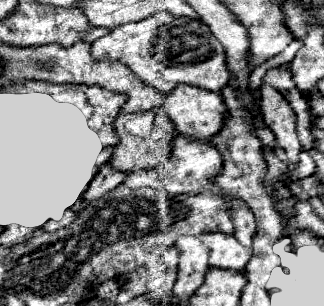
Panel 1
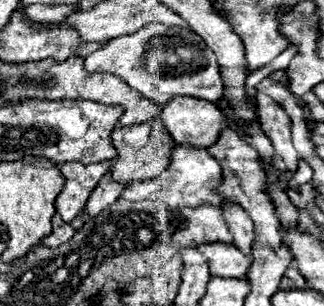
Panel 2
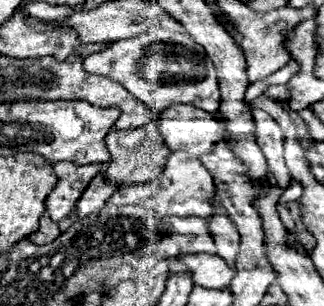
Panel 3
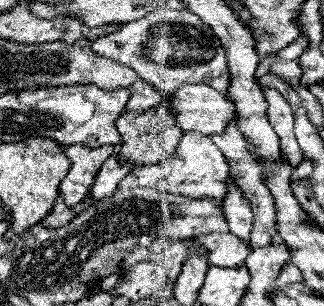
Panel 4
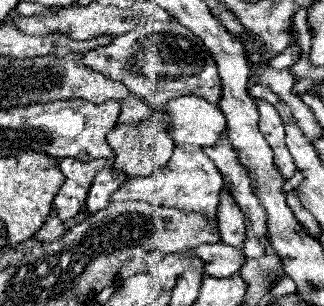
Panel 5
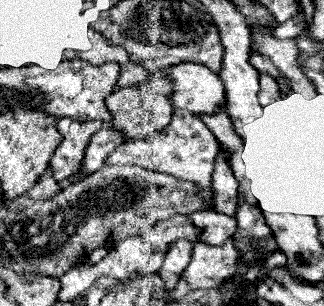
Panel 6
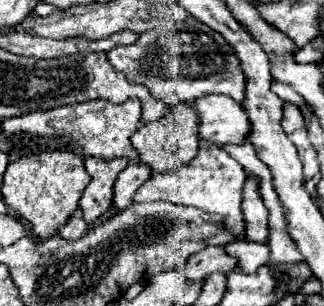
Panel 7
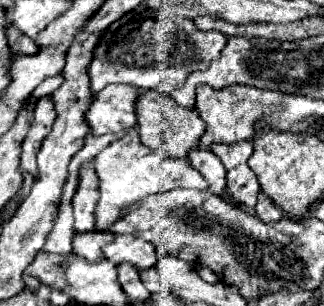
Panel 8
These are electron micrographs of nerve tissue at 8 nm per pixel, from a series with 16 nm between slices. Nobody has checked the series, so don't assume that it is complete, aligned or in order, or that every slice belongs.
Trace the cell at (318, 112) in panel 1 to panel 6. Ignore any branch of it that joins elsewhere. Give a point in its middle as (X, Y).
(323, 88)

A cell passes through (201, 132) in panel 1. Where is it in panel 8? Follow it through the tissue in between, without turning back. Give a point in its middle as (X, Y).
(113, 110)

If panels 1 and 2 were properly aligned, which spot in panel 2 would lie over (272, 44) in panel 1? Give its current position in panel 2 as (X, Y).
(265, 52)

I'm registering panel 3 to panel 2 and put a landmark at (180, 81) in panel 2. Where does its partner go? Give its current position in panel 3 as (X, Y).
(177, 89)

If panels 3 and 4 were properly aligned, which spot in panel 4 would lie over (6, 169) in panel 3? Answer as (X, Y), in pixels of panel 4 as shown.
(18, 156)

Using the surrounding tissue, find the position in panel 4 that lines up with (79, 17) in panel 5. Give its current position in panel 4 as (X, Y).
(90, 3)

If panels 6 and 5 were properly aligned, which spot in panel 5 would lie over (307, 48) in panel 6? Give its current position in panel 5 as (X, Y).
(306, 76)

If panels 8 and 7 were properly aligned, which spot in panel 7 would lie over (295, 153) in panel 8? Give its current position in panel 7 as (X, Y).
(43, 170)

